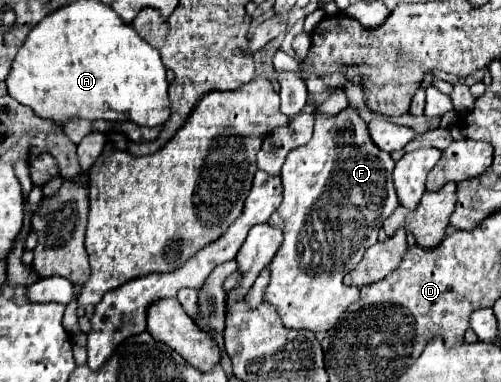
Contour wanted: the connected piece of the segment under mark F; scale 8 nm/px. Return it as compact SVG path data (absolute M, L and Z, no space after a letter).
M347 106L333 116L319 110L315 112L313 138L307 144L293 148L285 160L281 170L283 200L269 220L271 226L283 230L285 240L269 266L271 282L263 300L277 308L285 326L327 332L339 322L345 310L359 300L359 288L347 286L343 276L353 270L361 262L365 250L377 242L377 232L383 220L397 208L399 200L391 178L393 166L395 162L391 156L371 140L367 122L355 106Z

